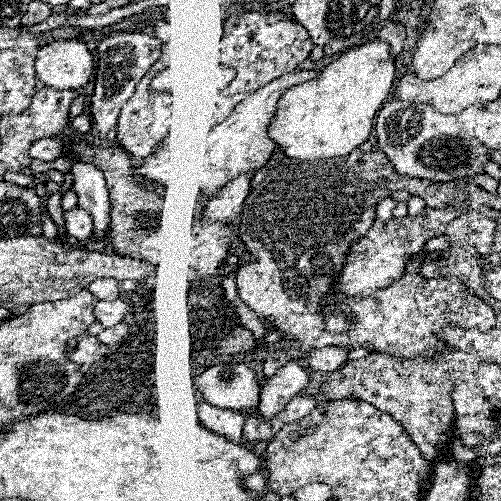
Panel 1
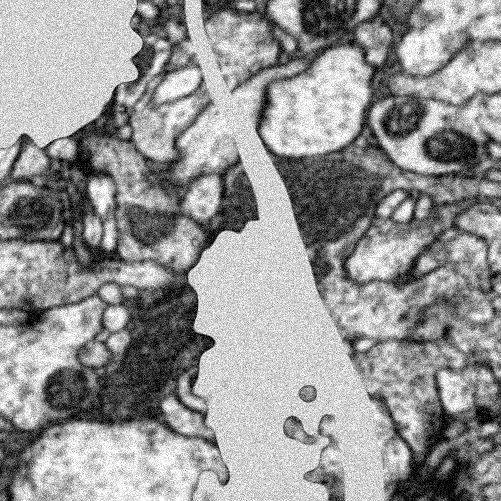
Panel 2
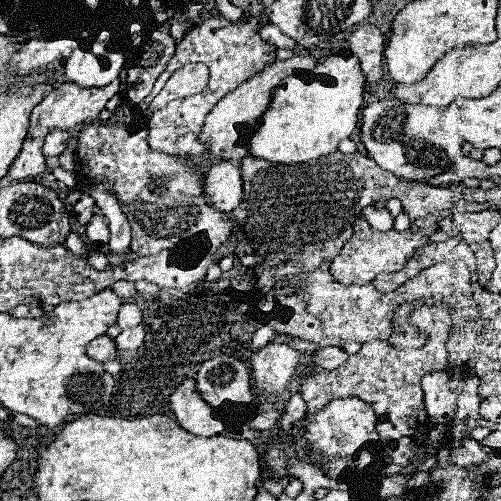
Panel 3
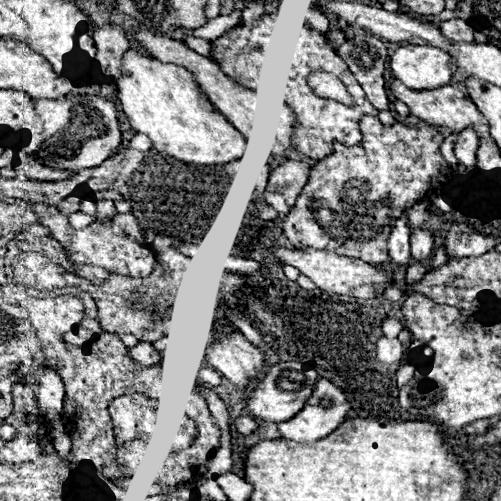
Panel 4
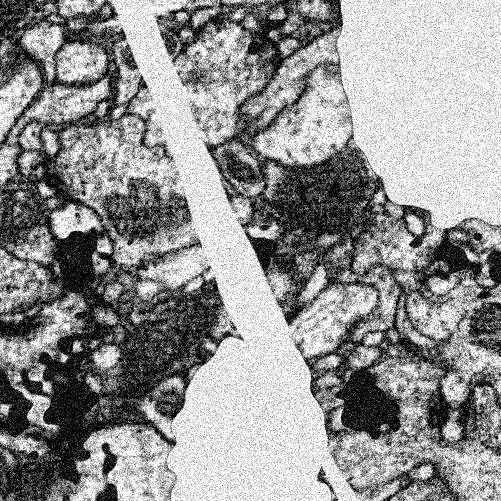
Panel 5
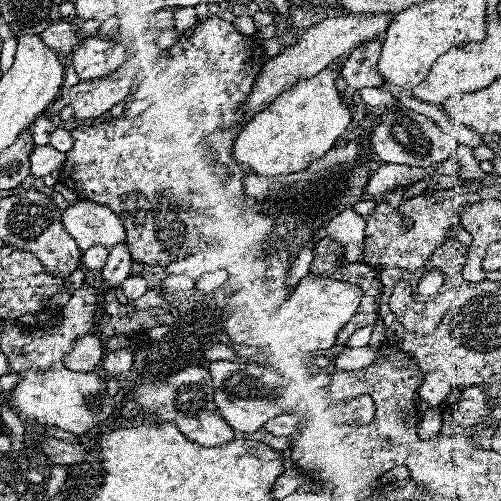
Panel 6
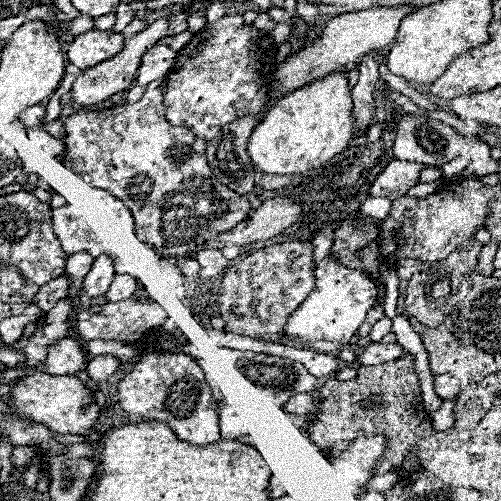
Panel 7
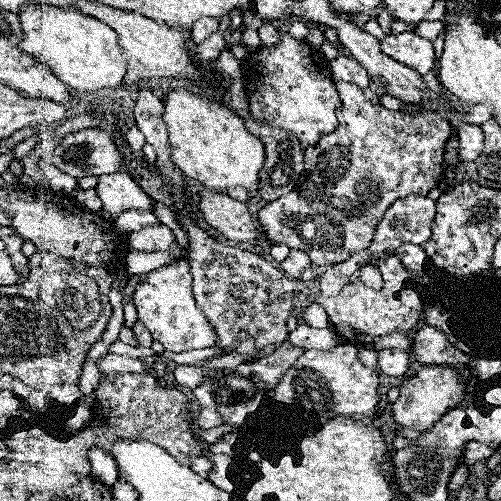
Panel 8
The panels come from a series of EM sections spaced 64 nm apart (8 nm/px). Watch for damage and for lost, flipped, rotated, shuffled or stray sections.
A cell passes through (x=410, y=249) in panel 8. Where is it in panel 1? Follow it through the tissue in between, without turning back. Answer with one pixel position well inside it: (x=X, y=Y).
(x=79, y=223)

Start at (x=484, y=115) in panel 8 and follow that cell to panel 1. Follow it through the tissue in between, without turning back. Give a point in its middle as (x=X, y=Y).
(x=47, y=150)

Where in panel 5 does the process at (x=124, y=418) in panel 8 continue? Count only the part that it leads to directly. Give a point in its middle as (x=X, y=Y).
(x=498, y=493)

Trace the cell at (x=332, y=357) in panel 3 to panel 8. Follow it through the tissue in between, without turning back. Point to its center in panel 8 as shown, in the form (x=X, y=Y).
(x=108, y=365)

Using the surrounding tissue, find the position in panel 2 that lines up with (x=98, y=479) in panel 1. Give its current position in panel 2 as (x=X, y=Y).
(x=122, y=484)

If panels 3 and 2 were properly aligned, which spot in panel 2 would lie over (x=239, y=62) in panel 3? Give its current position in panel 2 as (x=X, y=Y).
(x=242, y=61)

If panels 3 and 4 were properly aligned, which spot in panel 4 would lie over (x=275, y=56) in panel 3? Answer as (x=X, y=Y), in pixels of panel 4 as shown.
(x=205, y=49)

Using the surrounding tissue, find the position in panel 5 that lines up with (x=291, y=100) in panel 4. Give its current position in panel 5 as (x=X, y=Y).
(x=232, y=90)

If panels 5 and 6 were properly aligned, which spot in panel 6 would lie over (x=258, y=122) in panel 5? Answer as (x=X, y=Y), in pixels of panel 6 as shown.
(x=241, y=121)

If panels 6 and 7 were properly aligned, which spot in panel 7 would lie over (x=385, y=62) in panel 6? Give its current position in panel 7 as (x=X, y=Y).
(x=397, y=60)

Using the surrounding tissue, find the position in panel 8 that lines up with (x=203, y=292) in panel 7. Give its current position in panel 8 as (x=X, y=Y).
(x=302, y=297)

